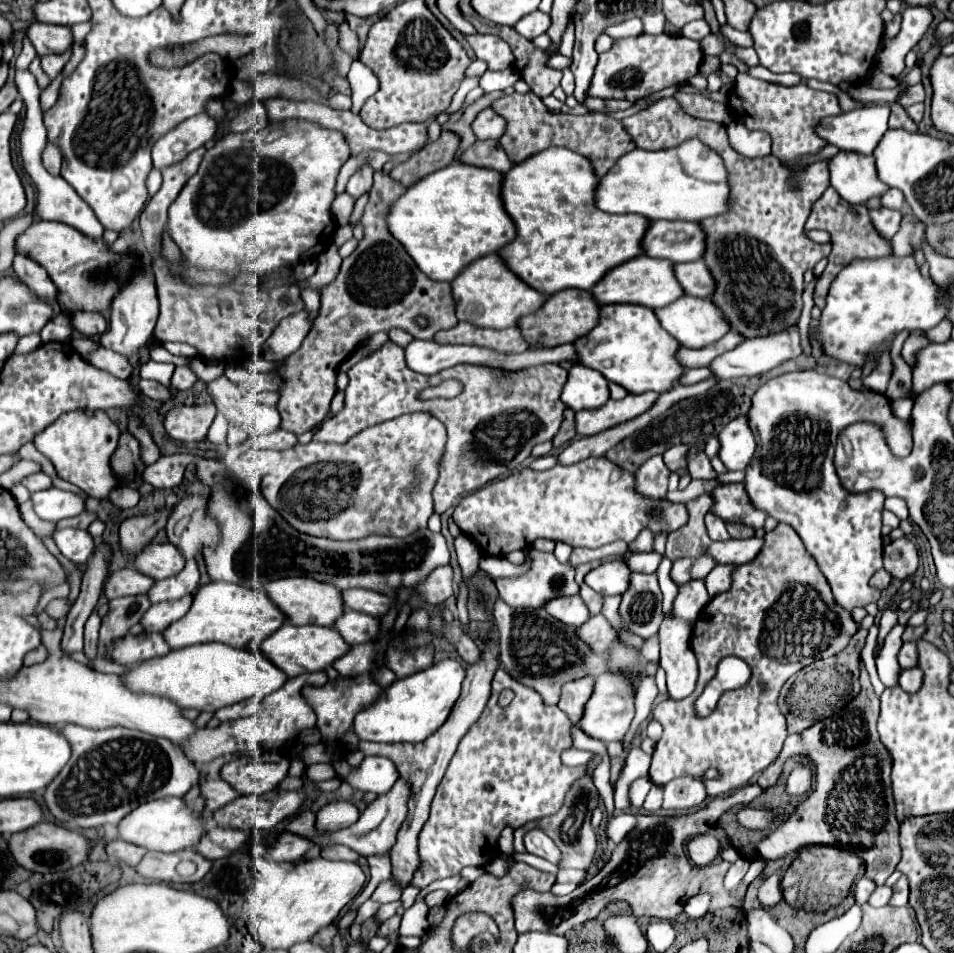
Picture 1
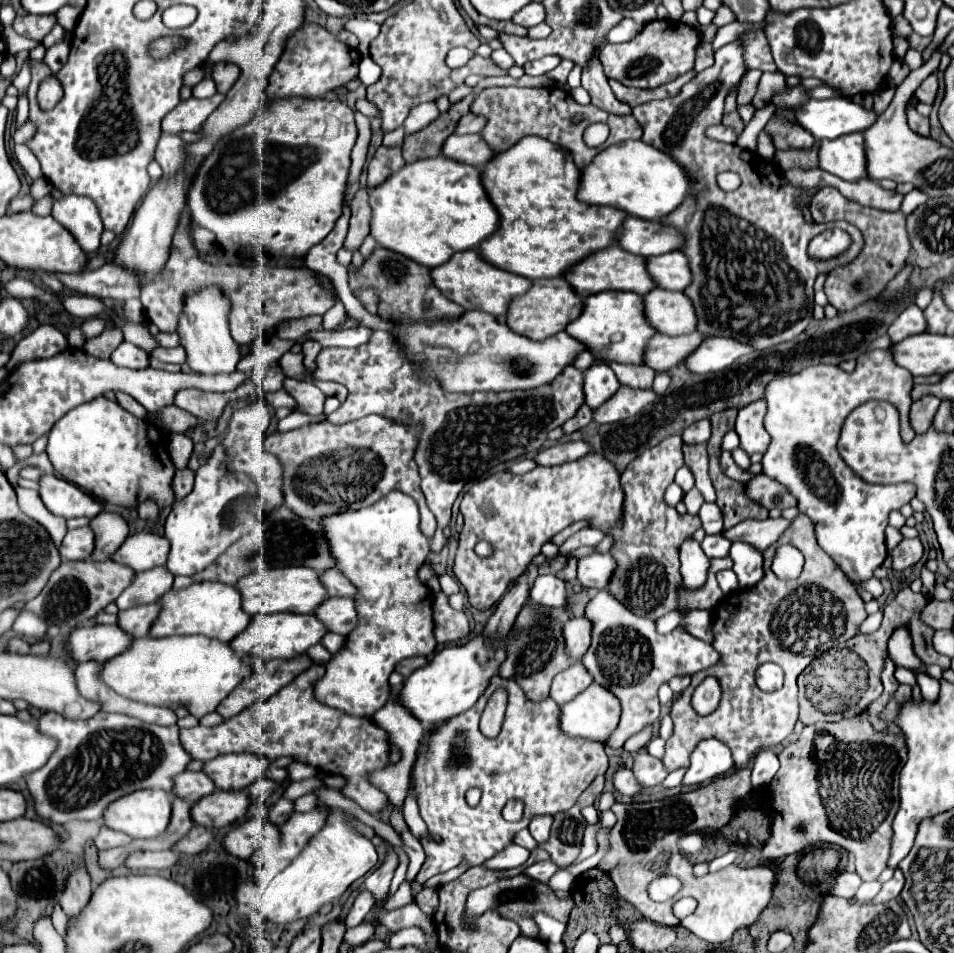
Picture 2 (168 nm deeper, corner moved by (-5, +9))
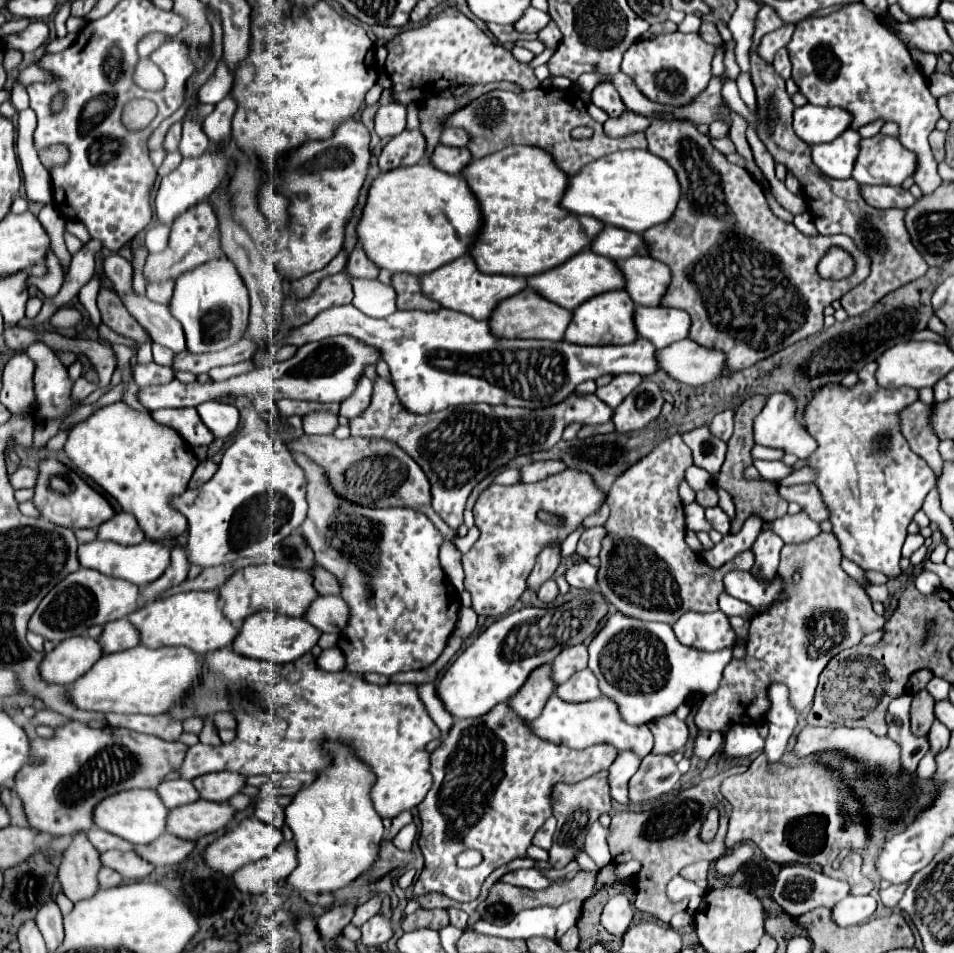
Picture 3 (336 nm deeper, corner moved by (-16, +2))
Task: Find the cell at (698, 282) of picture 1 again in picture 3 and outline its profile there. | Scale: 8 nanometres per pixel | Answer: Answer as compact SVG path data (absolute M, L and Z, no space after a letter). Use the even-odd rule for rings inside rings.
M628 257L616 261L626 281L626 291L636 305L654 307L670 285L670 269L652 257Z

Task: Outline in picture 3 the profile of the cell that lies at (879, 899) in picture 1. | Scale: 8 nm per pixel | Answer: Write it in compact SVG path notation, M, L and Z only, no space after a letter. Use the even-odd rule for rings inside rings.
M864 895L864 897L846 897L840 903L836 903L836 907L832 907L832 921L838 927L848 927L848 925L858 925L864 923L876 909L878 901L872 895Z

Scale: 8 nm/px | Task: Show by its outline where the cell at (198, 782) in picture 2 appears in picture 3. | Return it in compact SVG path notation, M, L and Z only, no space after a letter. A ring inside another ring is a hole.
M186 779L164 781L164 783L160 783L160 787L156 791L168 809L174 809L174 807L200 799L198 791L192 787L192 781L186 781Z

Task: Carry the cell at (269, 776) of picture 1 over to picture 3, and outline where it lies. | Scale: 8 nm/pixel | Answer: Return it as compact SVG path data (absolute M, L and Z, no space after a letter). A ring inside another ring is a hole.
M206 773L192 781L196 791L200 791L200 797L206 801L228 801L232 795L236 795L244 787L244 777L238 773Z

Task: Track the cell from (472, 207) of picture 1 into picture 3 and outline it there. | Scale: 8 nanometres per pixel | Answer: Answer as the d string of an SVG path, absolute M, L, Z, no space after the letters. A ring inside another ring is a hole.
M418 163L380 173L372 181L362 217L356 225L356 239L378 269L388 269L390 273L424 275L458 259L460 255L466 255L480 227L482 215L478 209L478 201L468 189L464 177L444 173L430 163Z

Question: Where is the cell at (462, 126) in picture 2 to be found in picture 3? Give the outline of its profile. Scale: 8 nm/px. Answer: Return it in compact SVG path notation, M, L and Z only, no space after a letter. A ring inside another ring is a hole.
M444 129L440 143L442 145L452 145L452 147L466 147L468 145L468 133L464 129Z

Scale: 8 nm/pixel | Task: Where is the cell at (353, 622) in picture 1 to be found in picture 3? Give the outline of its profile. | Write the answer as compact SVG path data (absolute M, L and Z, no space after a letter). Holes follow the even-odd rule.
M318 595L304 613L304 619L322 633L340 633L348 623L348 605L338 595Z

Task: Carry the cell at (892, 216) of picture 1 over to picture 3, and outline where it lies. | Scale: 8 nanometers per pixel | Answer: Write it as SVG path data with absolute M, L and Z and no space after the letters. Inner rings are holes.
M866 185L862 187L862 195L866 203L878 209L888 209L888 207L908 209L916 201L908 189L888 187L888 185Z

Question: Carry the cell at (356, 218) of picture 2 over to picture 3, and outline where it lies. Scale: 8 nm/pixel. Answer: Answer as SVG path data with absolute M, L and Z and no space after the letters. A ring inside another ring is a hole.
M360 245L354 247L350 261L348 261L348 275L360 277L360 279L376 279L378 277L378 267L364 255L364 251L360 251Z

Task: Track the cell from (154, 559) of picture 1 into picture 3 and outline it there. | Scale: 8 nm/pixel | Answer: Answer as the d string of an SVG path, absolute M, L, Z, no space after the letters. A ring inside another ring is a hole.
M96 539L92 543L80 545L78 559L80 559L82 567L96 569L96 571L100 571L104 575L112 575L112 577L124 579L124 581L128 581L132 585L144 587L144 585L156 581L166 571L166 567L170 565L170 549L164 547L162 543L150 541L150 539L144 539L138 545L120 545L120 543Z

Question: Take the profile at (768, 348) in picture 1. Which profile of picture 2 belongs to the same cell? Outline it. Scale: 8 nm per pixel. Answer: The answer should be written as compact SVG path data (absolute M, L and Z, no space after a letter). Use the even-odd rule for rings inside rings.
M707 338L687 360L685 366L695 374L707 374L707 372L719 372L729 368L735 360L739 360L743 354L751 354L755 348L749 348L749 344L741 344L733 338Z

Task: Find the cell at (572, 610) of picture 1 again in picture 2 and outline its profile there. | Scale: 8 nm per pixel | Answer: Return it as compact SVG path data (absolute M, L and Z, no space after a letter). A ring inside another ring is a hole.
M553 574L537 576L529 598L533 602L549 606L549 608L567 608L569 606L569 590L567 590L565 582Z

